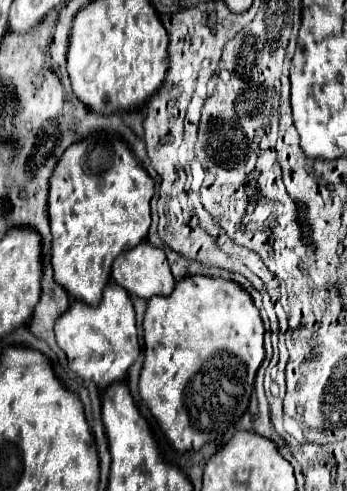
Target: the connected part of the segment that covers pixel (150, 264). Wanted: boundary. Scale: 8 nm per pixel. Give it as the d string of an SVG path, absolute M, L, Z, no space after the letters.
M142 241L134 249L124 251L112 263L112 279L130 295L142 299L170 295L176 283L164 251L150 245L148 241Z

